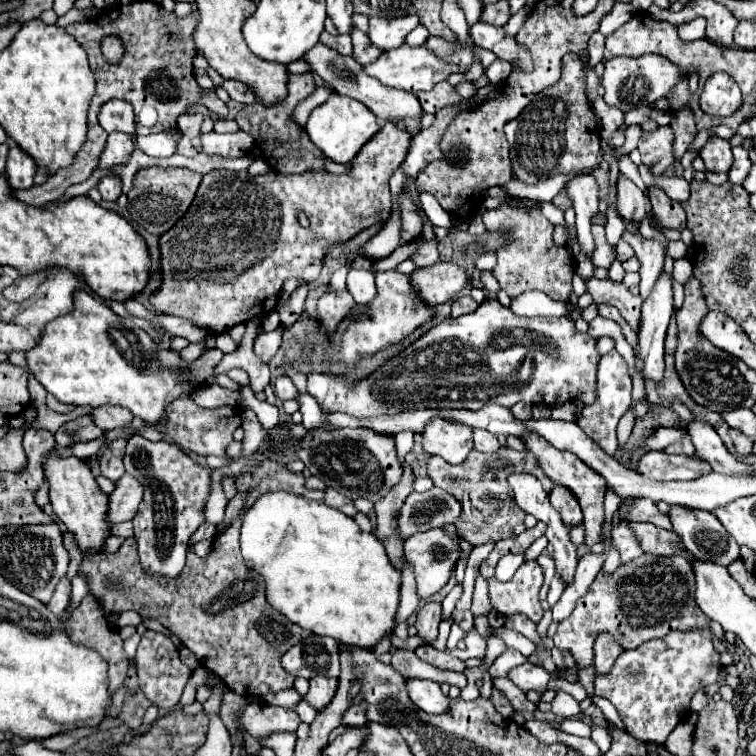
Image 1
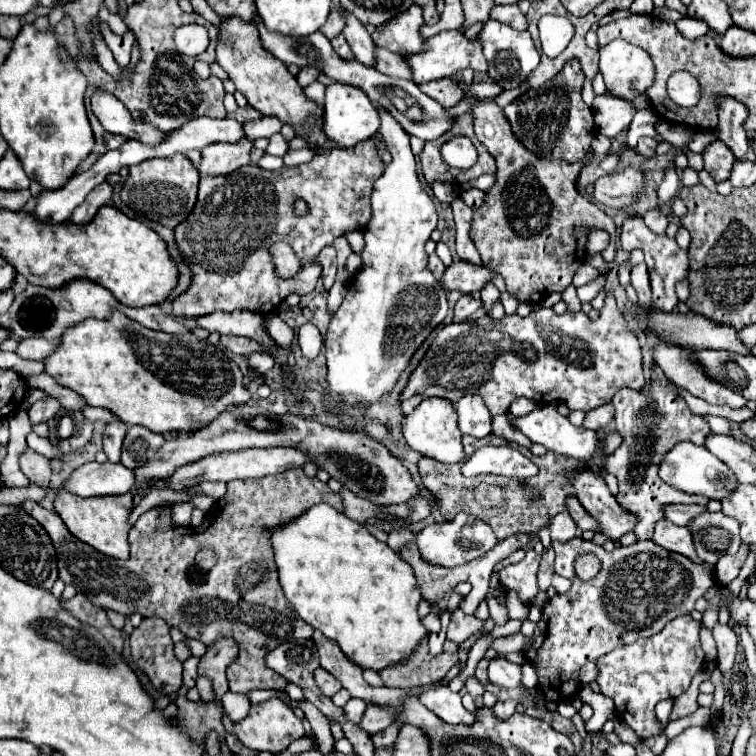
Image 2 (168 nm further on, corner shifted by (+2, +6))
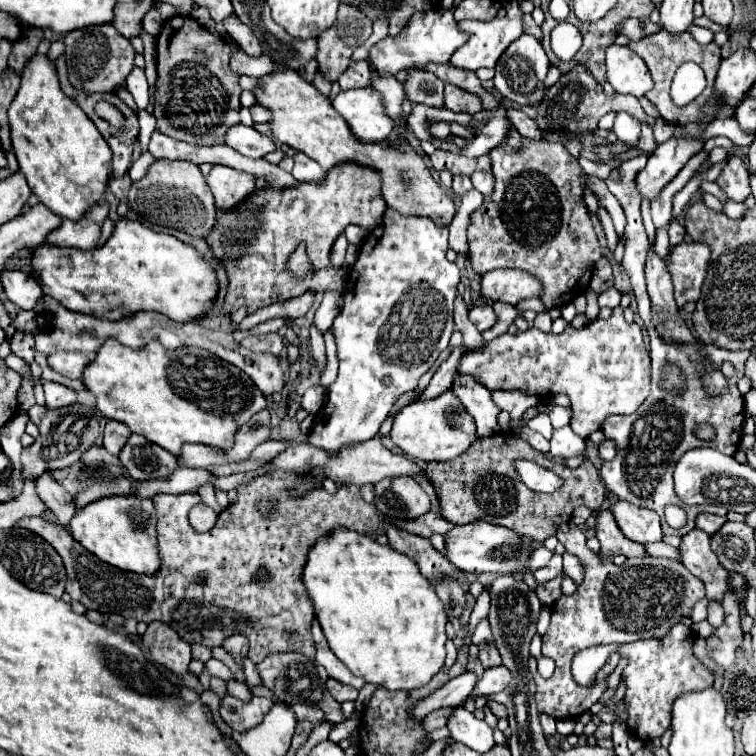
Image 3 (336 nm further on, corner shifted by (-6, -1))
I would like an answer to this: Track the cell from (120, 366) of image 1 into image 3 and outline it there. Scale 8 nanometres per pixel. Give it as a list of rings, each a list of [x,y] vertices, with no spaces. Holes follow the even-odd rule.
[[[106,340],[96,354],[96,360],[86,366],[82,376],[86,388],[96,396],[96,408],[112,420],[130,428],[130,432],[160,444],[164,450],[180,456],[182,444],[204,444],[216,450],[230,450],[240,424],[248,422],[256,412],[266,408],[264,394],[252,384],[252,378],[240,368],[212,356],[202,348],[168,350],[158,340],[152,340],[142,350],[132,350],[118,340]]]

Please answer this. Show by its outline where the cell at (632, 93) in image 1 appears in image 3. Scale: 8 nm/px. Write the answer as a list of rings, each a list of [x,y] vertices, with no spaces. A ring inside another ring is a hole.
[[[618,44],[606,50],[606,76],[618,94],[632,94],[636,98],[642,98],[654,86],[644,60]]]

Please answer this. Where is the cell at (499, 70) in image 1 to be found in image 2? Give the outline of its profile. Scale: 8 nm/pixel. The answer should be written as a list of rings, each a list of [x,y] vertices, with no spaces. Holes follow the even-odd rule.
[[[442,31],[430,39],[426,39],[426,51],[424,53],[412,53],[404,57],[410,71],[412,71],[412,81],[416,85],[428,83],[428,81],[436,81],[442,77],[450,77],[452,73],[460,71],[460,69],[472,69],[472,71],[480,71],[486,73],[488,71],[488,61],[482,53],[482,47],[478,41],[470,43],[464,35],[460,35],[458,31]]]

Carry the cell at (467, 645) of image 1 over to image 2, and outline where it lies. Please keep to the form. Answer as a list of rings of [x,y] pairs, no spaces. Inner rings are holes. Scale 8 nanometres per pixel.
[[[574,537],[568,543],[552,543],[552,547],[556,551],[556,573],[564,575],[572,581],[570,591],[548,599],[548,603],[542,609],[542,619],[538,621],[532,643],[528,643],[522,633],[496,637],[490,643],[490,649],[494,649],[496,653],[512,653],[512,651],[520,653],[522,651],[538,671],[540,691],[544,693],[546,699],[552,699],[552,701],[564,701],[564,699],[570,699],[572,695],[576,695],[576,691],[580,687],[578,671],[588,661],[596,661],[598,657],[610,653],[612,649],[616,649],[620,645],[630,645],[630,643],[638,641],[640,637],[656,635],[674,617],[690,615],[694,609],[694,603],[710,587],[714,587],[714,567],[712,565],[694,563],[692,559],[688,559],[680,553],[666,551],[652,541],[638,541],[630,547],[616,547],[612,553],[608,553],[600,545],[594,545],[580,537]],[[582,553],[594,553],[600,559],[600,571],[590,581],[582,581],[574,571],[574,561]]]

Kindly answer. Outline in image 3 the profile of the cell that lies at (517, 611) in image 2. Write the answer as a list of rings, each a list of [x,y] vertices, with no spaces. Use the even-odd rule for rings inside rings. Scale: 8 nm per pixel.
[[[482,520],[472,522],[472,524],[464,524],[464,526],[456,526],[446,534],[446,548],[448,548],[446,558],[462,572],[468,572],[468,574],[487,572],[518,574],[518,572],[522,572],[530,590],[536,589],[537,583],[534,580],[534,574],[528,570],[530,568],[528,560],[530,560],[532,550],[510,528],[494,526],[494,524],[482,522]]]

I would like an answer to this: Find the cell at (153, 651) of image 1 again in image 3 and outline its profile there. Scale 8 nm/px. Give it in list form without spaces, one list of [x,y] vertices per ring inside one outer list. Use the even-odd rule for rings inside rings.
[[[150,622],[142,636],[142,644],[150,650],[152,660],[166,666],[176,676],[184,676],[188,672],[188,664],[192,660],[190,644],[184,642],[168,624]]]

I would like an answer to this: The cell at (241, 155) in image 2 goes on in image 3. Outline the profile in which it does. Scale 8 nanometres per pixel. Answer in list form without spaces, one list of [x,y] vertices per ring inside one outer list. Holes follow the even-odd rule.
[[[214,166],[206,176],[218,212],[228,212],[254,192],[254,176],[228,166]]]

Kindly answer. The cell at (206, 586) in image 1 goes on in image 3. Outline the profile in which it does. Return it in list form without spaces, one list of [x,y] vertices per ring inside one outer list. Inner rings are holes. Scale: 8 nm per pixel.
[[[274,472],[274,474],[264,474],[246,486],[240,486],[238,502],[228,506],[218,516],[216,526],[204,534],[196,532],[190,526],[188,519],[190,509],[201,503],[198,493],[155,495],[162,568],[154,576],[122,572],[118,568],[104,564],[94,554],[90,554],[82,544],[78,544],[68,530],[64,530],[58,524],[50,524],[42,518],[24,518],[16,526],[32,530],[34,534],[42,536],[46,542],[52,544],[52,548],[62,556],[68,572],[66,592],[72,596],[72,600],[80,600],[88,610],[96,610],[102,614],[114,612],[114,614],[122,614],[124,618],[134,616],[136,620],[142,620],[146,624],[160,620],[170,624],[188,644],[200,642],[208,648],[222,646],[224,638],[232,634],[244,634],[250,640],[250,660],[254,664],[260,664],[264,656],[276,652],[300,652],[304,656],[314,658],[316,648],[310,634],[314,608],[312,602],[308,600],[308,592],[302,582],[302,570],[308,560],[308,550],[322,536],[328,536],[336,528],[348,528],[360,534],[372,534],[378,530],[382,518],[376,510],[376,504],[366,502],[360,496],[360,488],[356,484],[344,484],[344,488],[340,488],[336,494],[328,494],[324,488],[314,488],[302,498],[292,498],[286,488],[292,486],[296,480],[298,476],[292,472]],[[262,498],[276,498],[280,504],[270,518],[262,518],[256,512],[256,502]]]

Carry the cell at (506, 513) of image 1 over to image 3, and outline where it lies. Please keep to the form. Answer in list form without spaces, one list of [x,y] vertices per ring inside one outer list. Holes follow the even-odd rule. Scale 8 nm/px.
[[[500,432],[488,438],[478,438],[464,456],[448,460],[444,464],[428,462],[426,474],[436,486],[438,500],[442,506],[442,516],[454,524],[470,524],[474,520],[486,520],[498,526],[506,526],[526,540],[546,540],[556,534],[556,530],[566,524],[572,516],[572,510],[578,506],[590,506],[598,510],[604,502],[606,488],[600,480],[598,470],[590,460],[576,470],[556,464],[556,474],[564,480],[564,486],[556,494],[536,494],[524,486],[520,476],[516,476],[514,462],[532,460],[532,462],[552,462],[542,452],[534,450],[514,432]]]

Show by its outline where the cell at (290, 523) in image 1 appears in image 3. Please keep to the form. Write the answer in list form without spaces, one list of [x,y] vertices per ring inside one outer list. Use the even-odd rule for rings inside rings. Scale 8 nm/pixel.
[[[338,528],[336,532],[332,532],[332,536],[324,536],[316,546],[310,548],[310,554],[308,554],[308,564],[304,568],[304,586],[308,590],[308,596],[310,600],[314,602],[314,608],[316,608],[316,618],[322,626],[322,632],[328,640],[328,646],[332,648],[332,652],[336,654],[336,658],[340,658],[350,670],[352,674],[364,678],[366,682],[372,682],[376,686],[382,686],[386,690],[412,690],[412,688],[422,688],[422,684],[428,684],[432,680],[432,676],[436,676],[442,666],[444,666],[444,658],[446,658],[446,632],[444,632],[444,626],[448,622],[448,616],[442,608],[442,602],[440,598],[436,596],[434,592],[434,586],[424,580],[424,576],[420,576],[420,570],[416,568],[416,562],[396,550],[392,550],[390,546],[382,546],[378,544],[376,540],[364,536],[364,534],[356,534],[352,530],[346,530],[346,528]]]

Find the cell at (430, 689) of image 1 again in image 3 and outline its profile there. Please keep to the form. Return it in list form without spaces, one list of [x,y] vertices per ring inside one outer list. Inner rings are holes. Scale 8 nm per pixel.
[[[456,708],[454,714],[450,716],[448,728],[452,732],[452,738],[466,744],[468,748],[484,754],[490,752],[496,742],[494,742],[494,730],[484,722],[478,720],[474,714],[470,714],[466,708]]]

